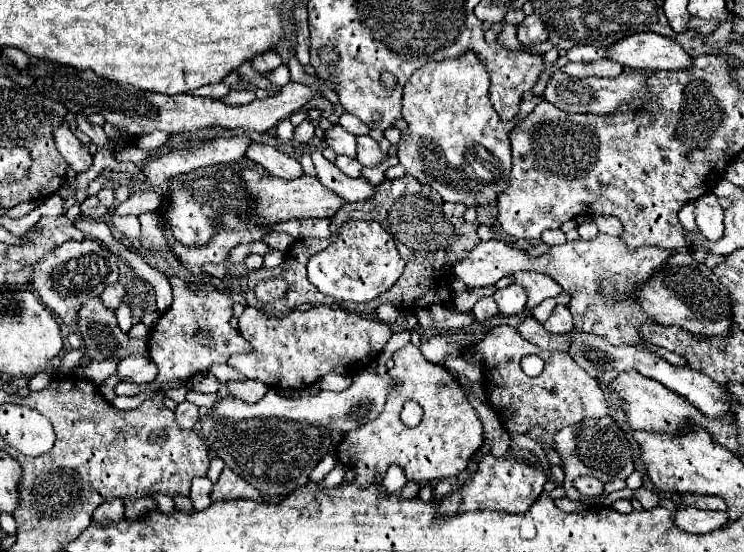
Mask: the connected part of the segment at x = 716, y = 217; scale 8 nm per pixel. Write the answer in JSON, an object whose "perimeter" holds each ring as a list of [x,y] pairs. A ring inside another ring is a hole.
{"perimeter":[[[715,194],[699,196],[695,202],[695,222],[707,240],[719,240],[723,236],[723,208],[717,204]]]}

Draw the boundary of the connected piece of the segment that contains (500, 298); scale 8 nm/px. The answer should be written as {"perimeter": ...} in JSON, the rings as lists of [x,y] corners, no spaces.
{"perimeter":[[[511,284],[507,288],[501,288],[493,294],[501,314],[505,316],[515,316],[515,314],[521,314],[523,308],[525,308],[525,300],[527,300],[527,294],[523,292],[523,288],[519,284]]]}

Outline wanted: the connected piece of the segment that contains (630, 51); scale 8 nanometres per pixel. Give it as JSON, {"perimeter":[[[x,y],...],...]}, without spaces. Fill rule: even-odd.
{"perimeter":[[[641,32],[627,36],[607,48],[605,58],[615,60],[631,70],[683,70],[689,68],[691,56],[671,38]]]}

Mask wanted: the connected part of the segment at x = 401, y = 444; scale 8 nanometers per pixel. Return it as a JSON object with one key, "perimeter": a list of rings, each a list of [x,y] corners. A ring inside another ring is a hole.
{"perimeter":[[[407,344],[397,350],[393,360],[395,366],[389,370],[389,374],[401,376],[401,386],[387,396],[385,408],[375,420],[359,426],[359,430],[343,434],[343,440],[335,450],[337,460],[355,470],[357,486],[375,484],[375,476],[385,474],[393,464],[401,466],[407,480],[417,484],[457,476],[467,468],[469,458],[483,444],[483,426],[477,412],[467,402],[463,390],[449,370],[445,366],[427,362],[415,344]],[[407,398],[419,402],[423,408],[423,420],[417,428],[407,428],[399,418]]]}

